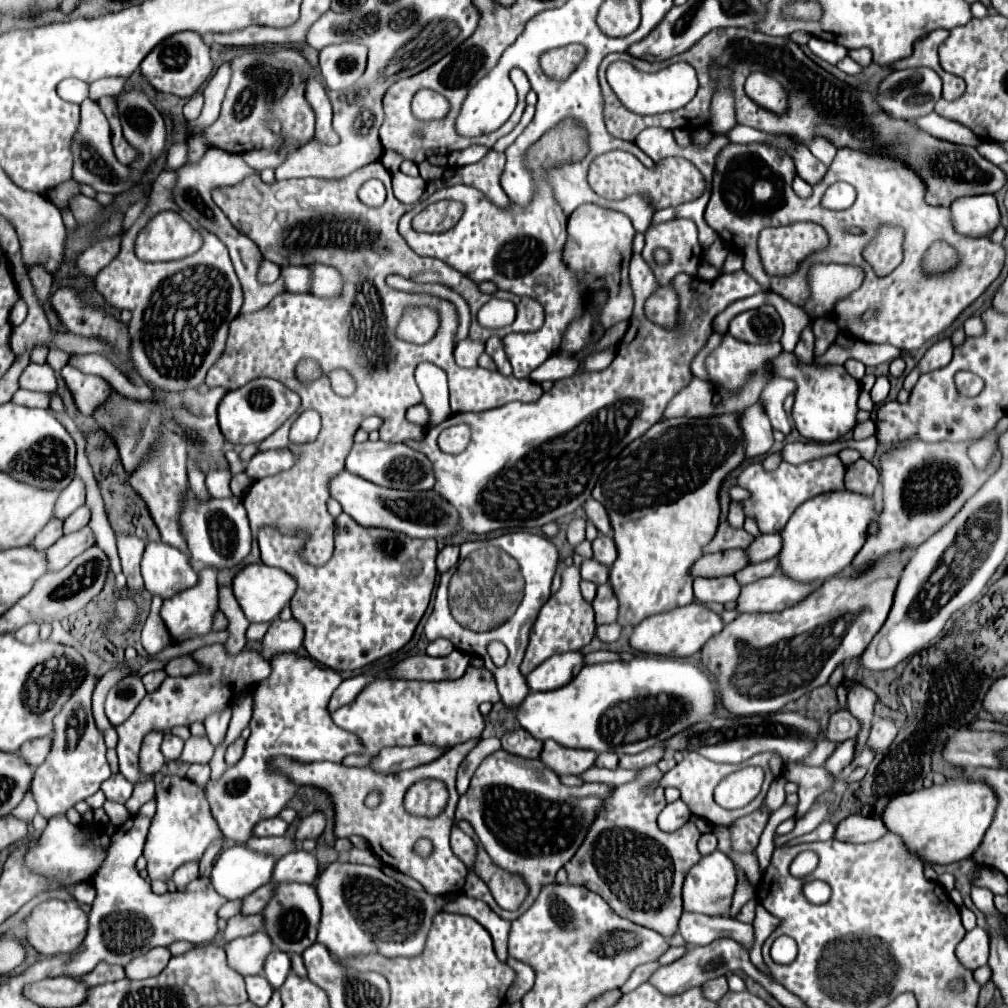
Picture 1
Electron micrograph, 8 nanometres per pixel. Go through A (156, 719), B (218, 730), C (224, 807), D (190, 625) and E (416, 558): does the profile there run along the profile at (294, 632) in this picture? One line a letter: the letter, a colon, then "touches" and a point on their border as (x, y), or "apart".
A: touches (261, 656)
B: apart
C: touches (283, 654)
D: apart
E: touches (302, 627)

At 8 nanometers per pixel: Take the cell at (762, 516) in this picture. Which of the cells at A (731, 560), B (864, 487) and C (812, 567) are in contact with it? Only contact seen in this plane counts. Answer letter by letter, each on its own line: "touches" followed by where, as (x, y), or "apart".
A: apart
B: touches (843, 477)
C: touches (805, 501)

